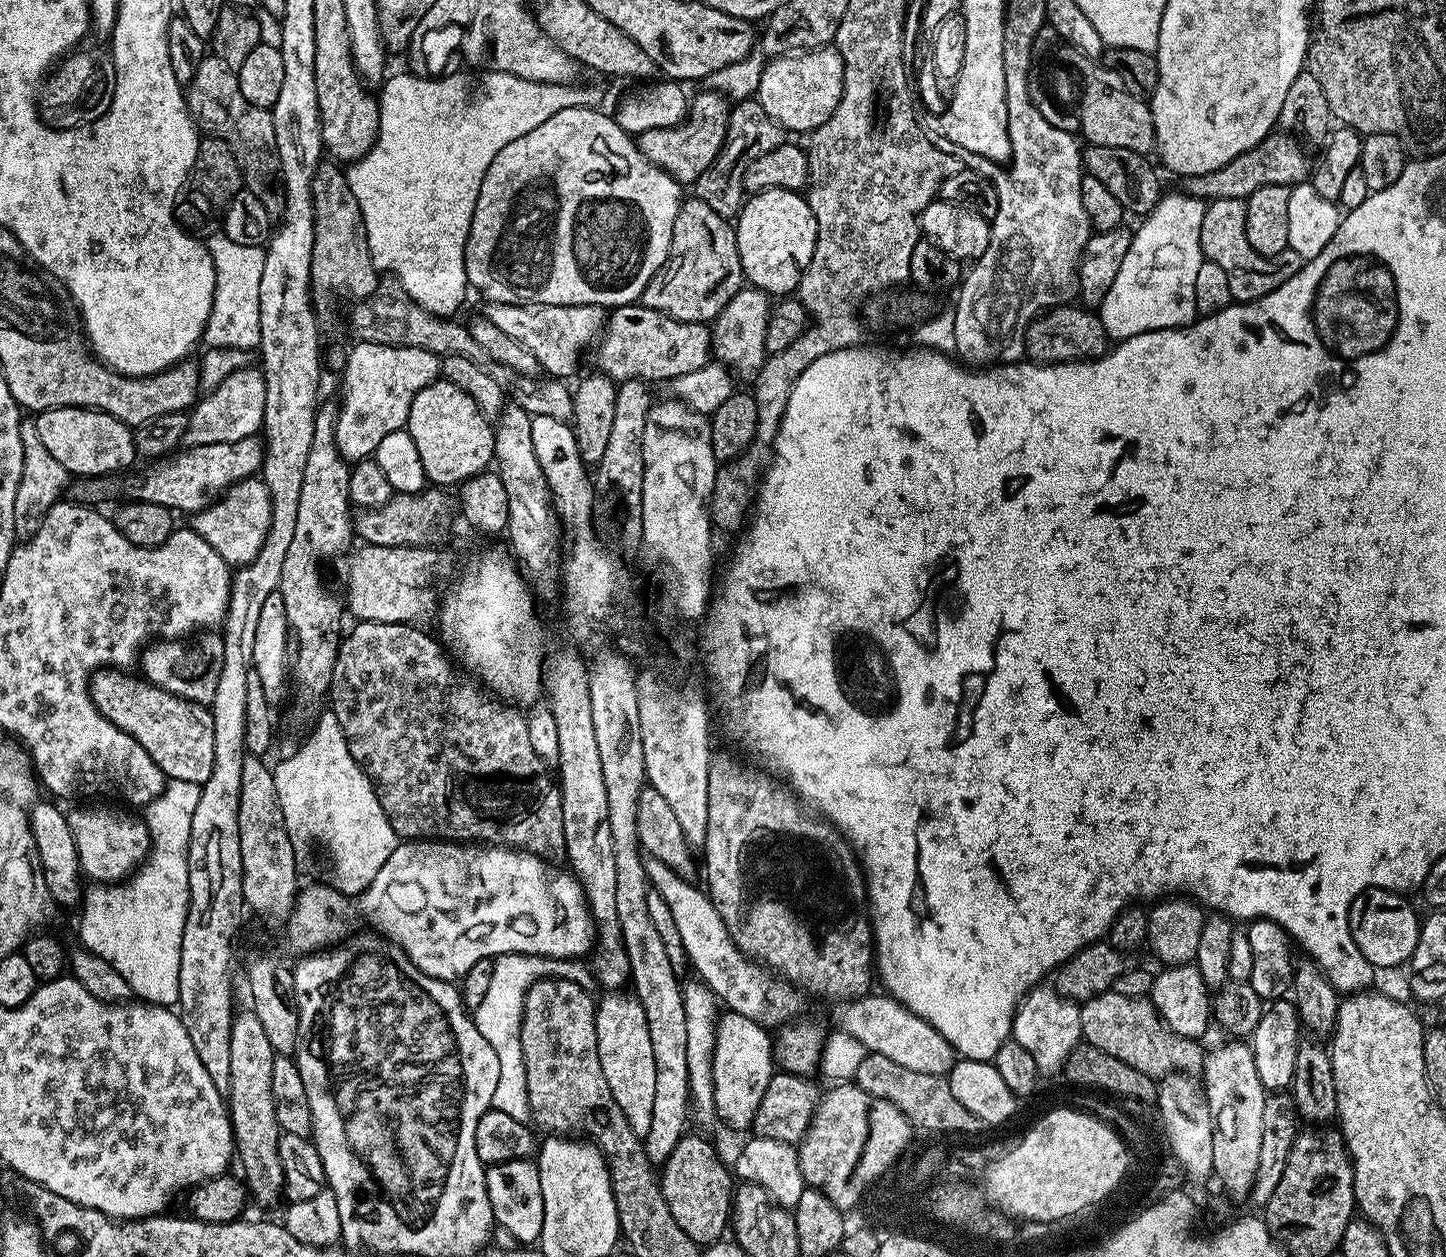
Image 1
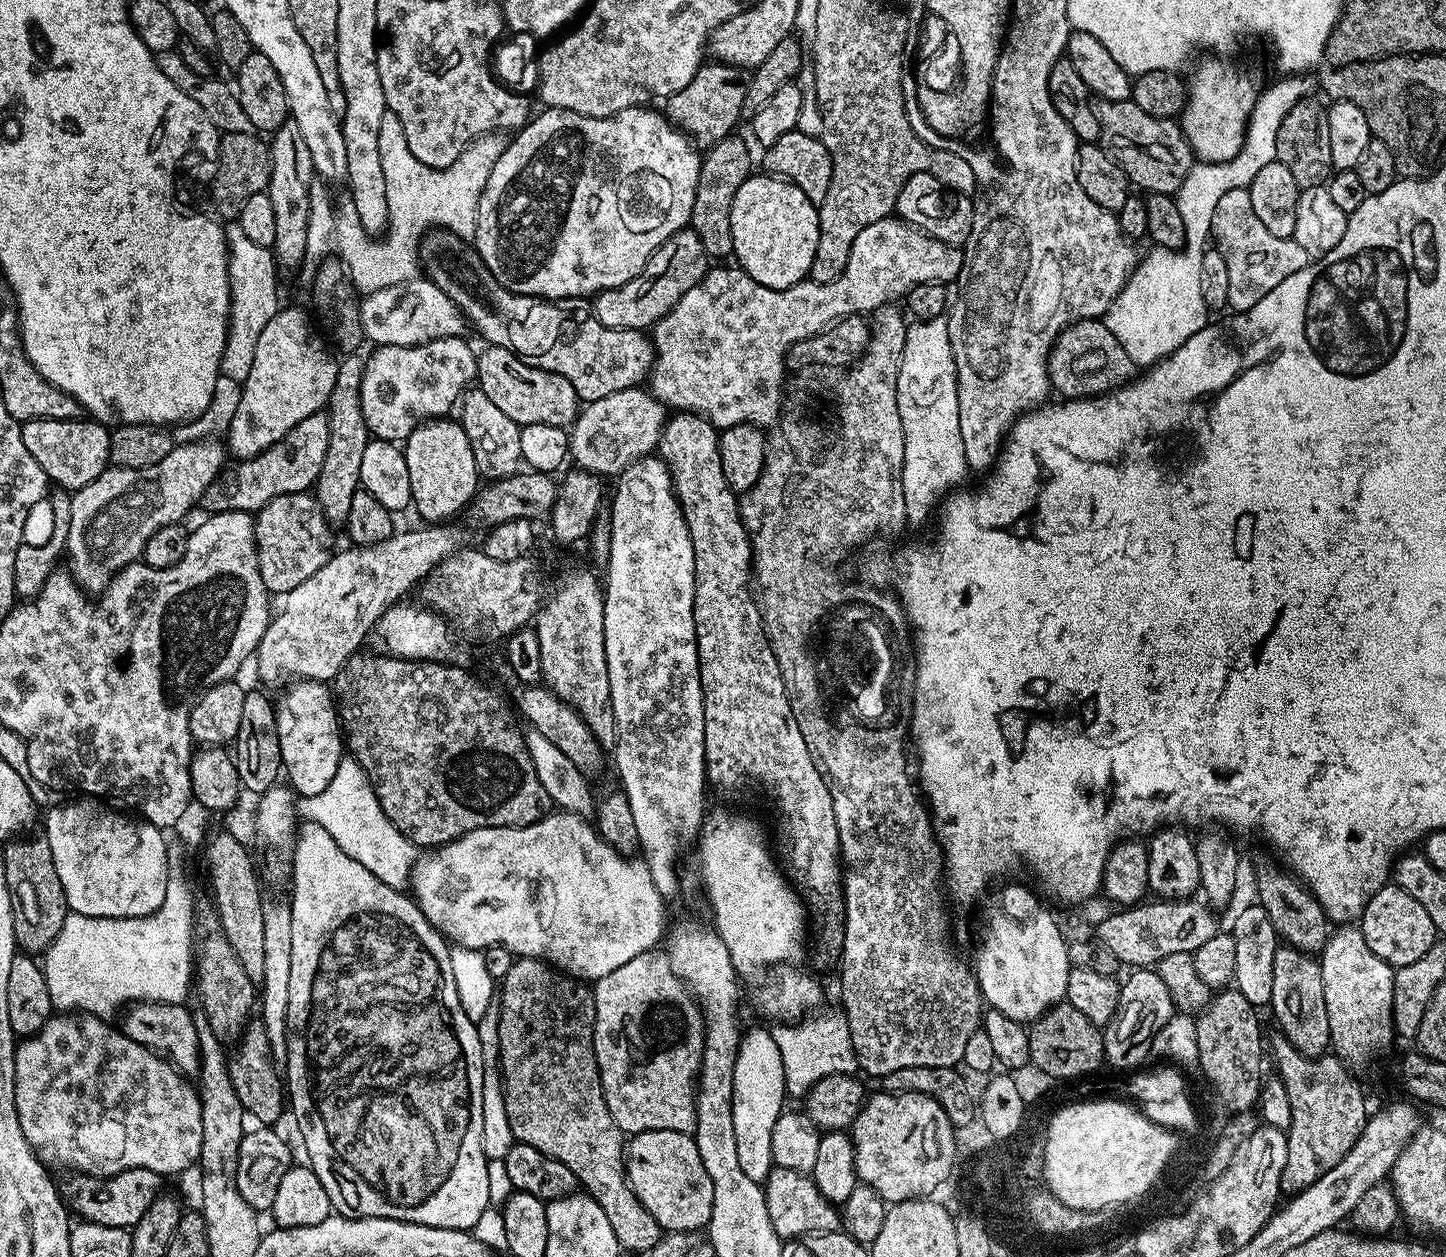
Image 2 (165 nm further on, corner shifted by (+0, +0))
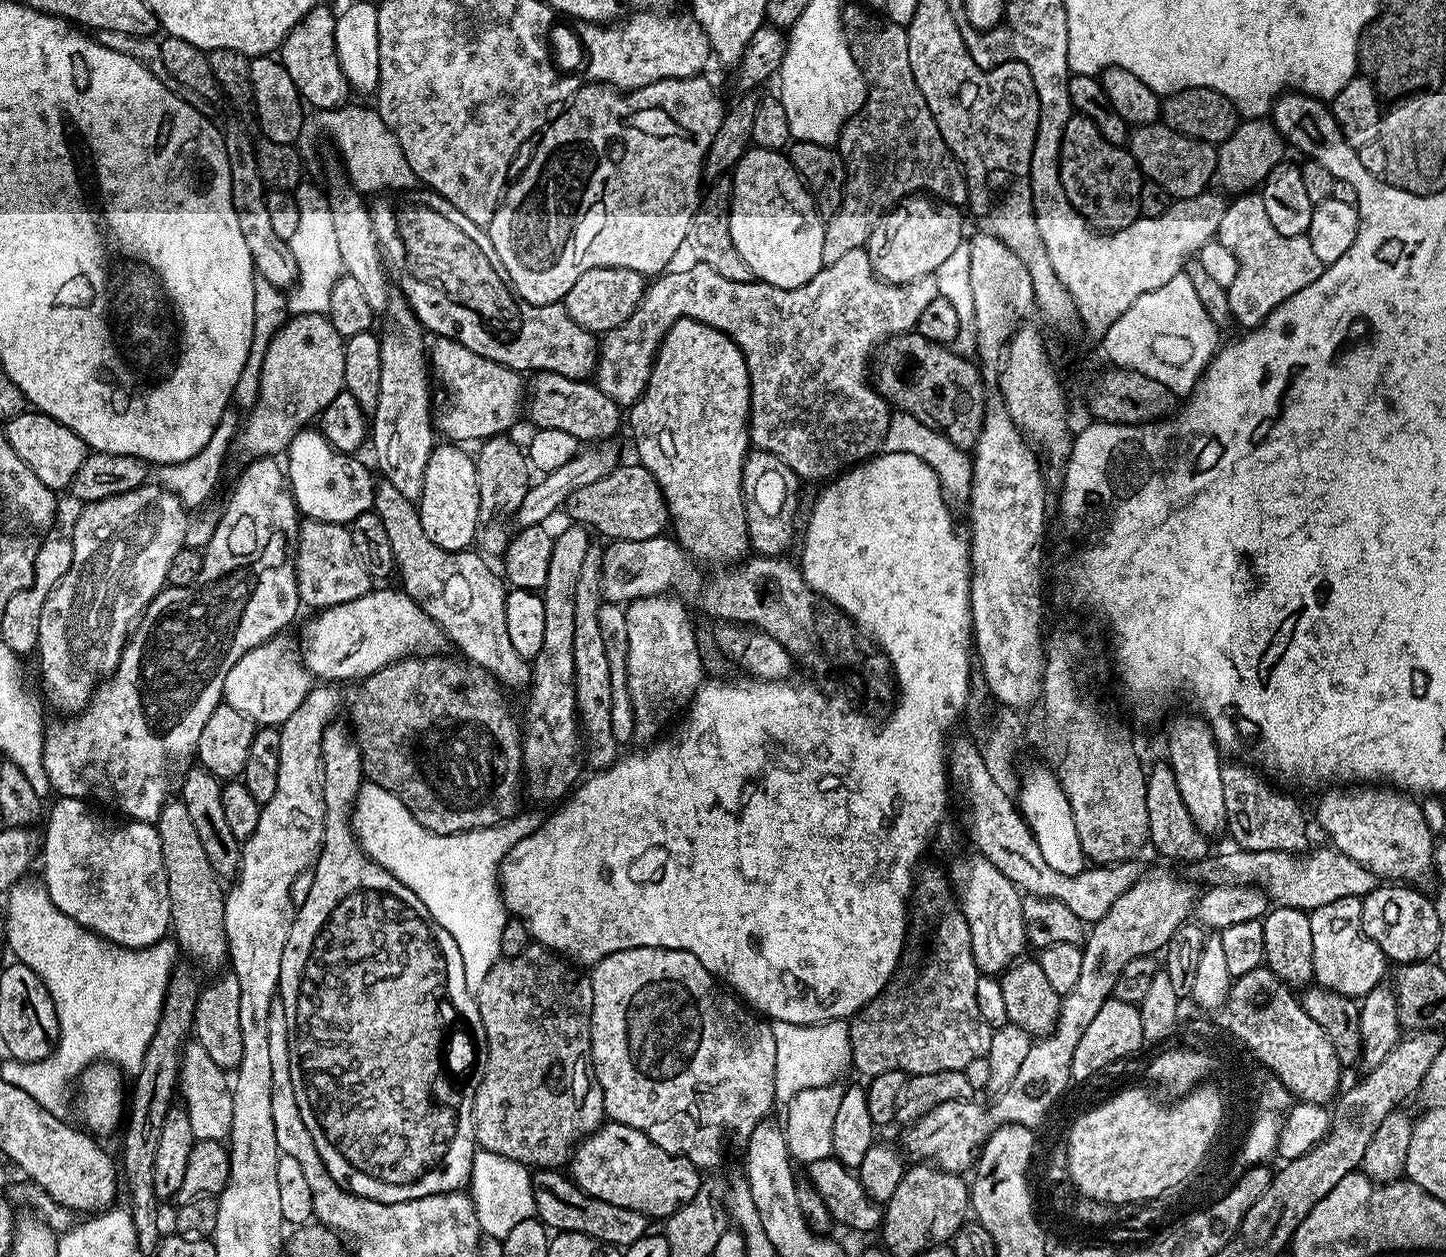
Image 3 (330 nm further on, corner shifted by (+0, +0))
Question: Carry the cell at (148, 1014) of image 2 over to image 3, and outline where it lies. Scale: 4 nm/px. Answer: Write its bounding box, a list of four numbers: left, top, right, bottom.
[178,1038,234,1141]

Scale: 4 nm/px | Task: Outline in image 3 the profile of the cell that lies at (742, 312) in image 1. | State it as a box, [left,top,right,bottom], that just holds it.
[594,248,940,481]

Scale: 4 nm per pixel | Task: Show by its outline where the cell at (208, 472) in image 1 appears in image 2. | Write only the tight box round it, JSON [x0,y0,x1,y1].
[202,410,330,514]

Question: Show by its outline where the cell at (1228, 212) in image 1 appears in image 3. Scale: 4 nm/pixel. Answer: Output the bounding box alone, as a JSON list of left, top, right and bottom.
[1218,191,1326,330]

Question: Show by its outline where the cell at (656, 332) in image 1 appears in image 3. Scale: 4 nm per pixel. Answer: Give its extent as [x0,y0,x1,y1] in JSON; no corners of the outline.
[370,191,597,380]

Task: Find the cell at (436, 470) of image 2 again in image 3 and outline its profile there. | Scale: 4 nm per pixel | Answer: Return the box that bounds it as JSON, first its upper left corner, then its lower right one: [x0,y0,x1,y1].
[418,442,480,552]

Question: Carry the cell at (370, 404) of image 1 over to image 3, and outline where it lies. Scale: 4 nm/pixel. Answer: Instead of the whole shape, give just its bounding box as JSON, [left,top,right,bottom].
[430,336,526,442]

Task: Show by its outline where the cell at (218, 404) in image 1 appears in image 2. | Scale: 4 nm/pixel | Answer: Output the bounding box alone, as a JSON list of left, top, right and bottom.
[66,438,226,593]

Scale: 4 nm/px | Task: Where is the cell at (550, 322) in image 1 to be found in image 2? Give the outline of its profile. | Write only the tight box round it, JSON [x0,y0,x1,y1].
[360,280,470,346]

